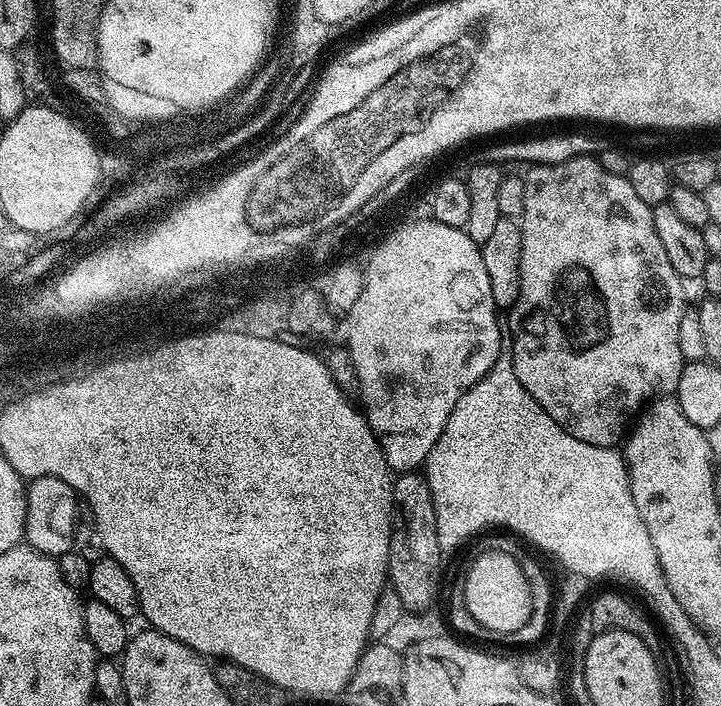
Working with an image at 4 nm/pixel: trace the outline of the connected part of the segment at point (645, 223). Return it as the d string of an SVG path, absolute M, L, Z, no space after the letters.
M595 155L572 157L557 164L536 164L529 167L528 174L523 177L525 184L525 210L518 220L520 237L522 238L522 258L520 259L520 289L514 306L506 316L506 332L512 335L512 369L522 382L522 386L578 442L590 442L590 446L599 448L616 448L625 439L630 428L628 416L635 417L649 402L675 393L678 378L685 366L685 358L678 347L678 322L685 311L684 288L682 278L670 266L670 258L666 258L666 250L658 239L658 230L654 230L652 217L653 205L642 202L638 194L634 194L634 186L630 186L627 176L610 174L601 166Z

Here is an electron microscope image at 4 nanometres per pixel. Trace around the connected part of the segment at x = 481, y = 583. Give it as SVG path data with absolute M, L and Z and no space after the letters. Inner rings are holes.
M484 552L468 568L462 589L465 605L488 634L507 634L526 626L532 613L530 586L517 557L511 552Z

